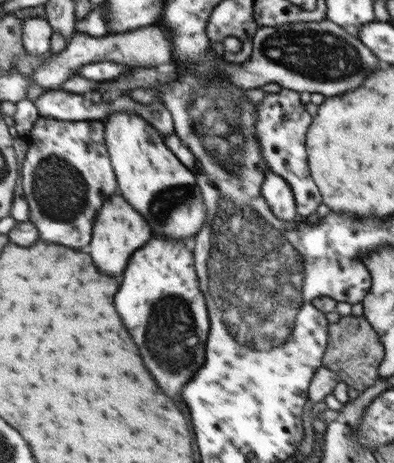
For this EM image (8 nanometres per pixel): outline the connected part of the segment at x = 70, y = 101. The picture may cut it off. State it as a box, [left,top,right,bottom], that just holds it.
[33,89,135,121]

